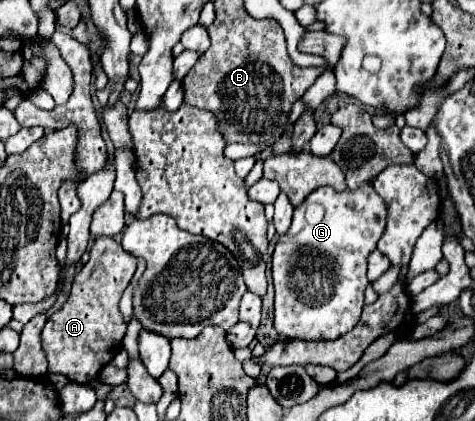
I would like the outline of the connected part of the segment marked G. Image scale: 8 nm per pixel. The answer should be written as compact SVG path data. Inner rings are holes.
M372 182L344 192L336 192L328 186L316 188L294 208L292 226L280 236L272 256L276 290L274 328L280 336L334 340L358 324L364 306L364 290L368 286L366 260L384 232L386 210ZM294 262L298 262L298 276L294 274Z

